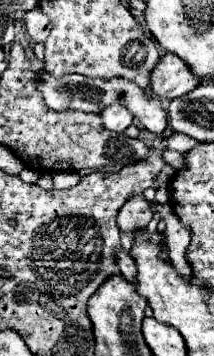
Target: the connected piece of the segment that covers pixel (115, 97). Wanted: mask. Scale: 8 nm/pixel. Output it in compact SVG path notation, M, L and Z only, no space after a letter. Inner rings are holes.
M38 72L40 82L38 82L38 90L44 96L44 102L48 104L48 108L52 110L84 110L84 112L102 112L104 108L108 108L114 102L122 102L122 106L126 106L134 118L138 118L138 122L150 130L152 134L162 134L166 130L166 110L162 106L160 100L156 100L152 94L144 92L142 88L138 88L134 82L128 80L96 80L96 78L88 78L88 76L80 76L80 74L68 74L64 78L54 78L48 72Z

